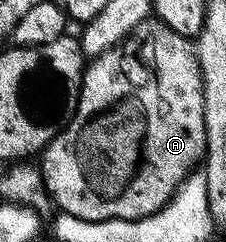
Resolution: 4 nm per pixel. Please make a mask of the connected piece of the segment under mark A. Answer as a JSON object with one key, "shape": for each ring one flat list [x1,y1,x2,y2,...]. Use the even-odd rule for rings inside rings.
{"shape":[[150,19,139,23,139,27,132,29,118,45,112,45,107,51,92,58,85,66,85,73,81,76,81,94,75,115,63,133,55,135,51,143,45,146,39,154,39,168,41,184,54,206,67,215,77,216,89,221,105,220,139,220,141,217,151,216,159,212,175,196,178,187,193,170,202,164,205,155,204,131,204,97,201,90,200,65,194,49,194,42,190,38,171,31,163,22]]}

